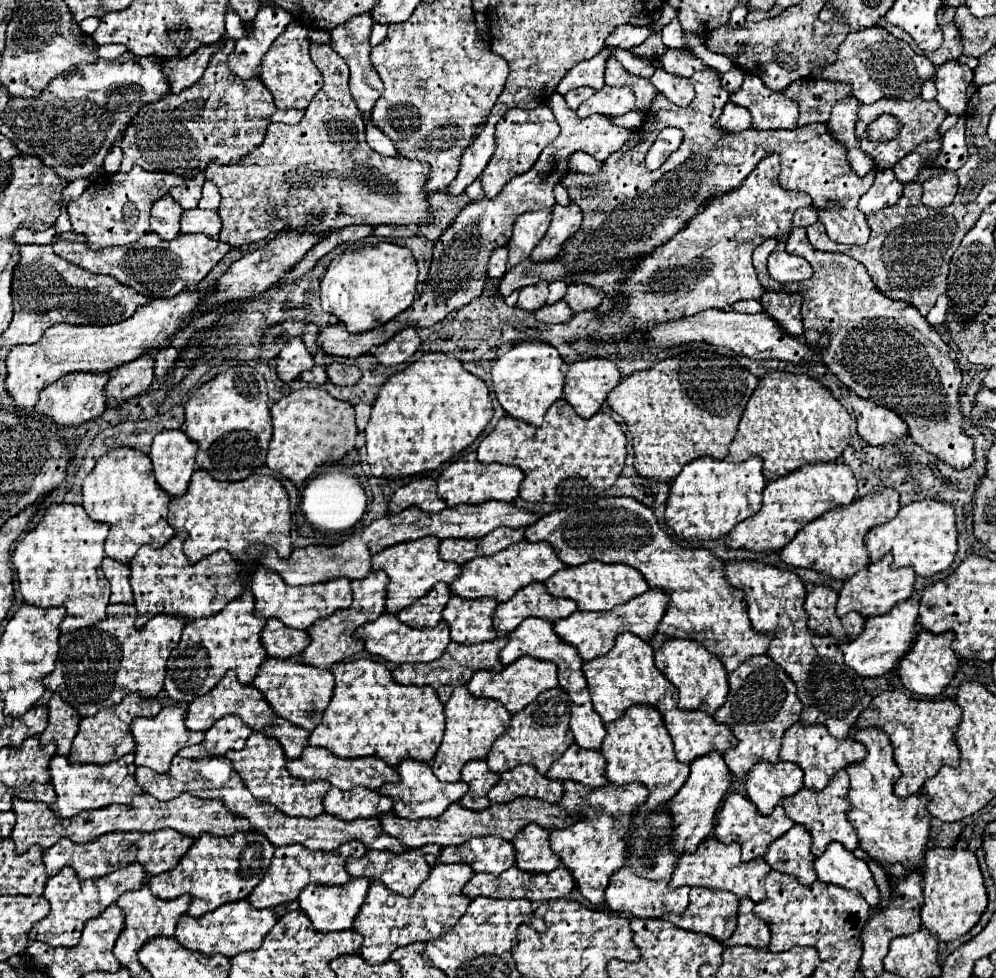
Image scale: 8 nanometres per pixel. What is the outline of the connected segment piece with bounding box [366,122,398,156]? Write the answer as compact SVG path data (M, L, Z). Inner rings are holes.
M372 122L366 124L366 142L378 154L384 154L384 156L396 156L398 154L394 148L394 142L390 142L390 138L386 138L386 134L382 130L378 130Z

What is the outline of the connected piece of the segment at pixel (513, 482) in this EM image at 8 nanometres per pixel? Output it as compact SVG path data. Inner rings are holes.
M456 460L452 462L438 478L438 496L448 504L448 506L458 506L458 504L484 504L490 500L500 500L500 502L512 502L518 498L518 488L522 484L522 470L516 466L504 466L504 464L480 464L468 462L468 460Z

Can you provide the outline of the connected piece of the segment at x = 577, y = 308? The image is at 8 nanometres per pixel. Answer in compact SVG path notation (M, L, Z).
M570 284L566 292L566 302L574 314L595 310L602 304L602 296L584 284Z

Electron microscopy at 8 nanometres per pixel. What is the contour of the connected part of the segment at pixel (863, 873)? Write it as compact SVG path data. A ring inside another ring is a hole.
M832 842L826 848L826 852L814 860L814 866L818 872L818 880L826 884L836 884L846 890L856 890L864 896L870 908L878 906L880 892L868 864L856 858L850 850L846 850L838 842Z

